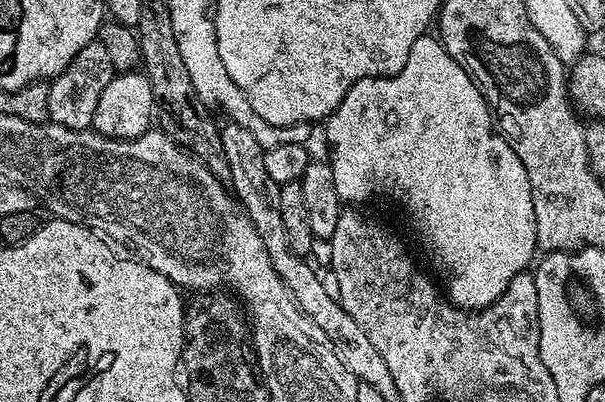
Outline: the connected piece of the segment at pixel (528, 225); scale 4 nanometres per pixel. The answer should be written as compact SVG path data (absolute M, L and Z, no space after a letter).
M426 34L417 39L415 46L411 46L407 66L403 66L401 72L396 72L393 76L363 78L351 85L343 102L339 102L337 109L324 121L323 127L325 127L325 140L329 143L327 163L335 174L335 190L341 201L349 206L365 206L361 204L375 199L376 196L386 196L387 199L401 204L402 210L409 215L414 230L421 235L426 250L433 255L434 266L449 275L445 284L443 283L443 288L448 299L456 307L466 310L480 310L491 306L504 294L507 286L511 286L511 280L534 263L533 252L538 251L537 235L535 234L535 206L531 202L531 182L527 178L527 170L523 166L523 162L519 162L513 145L504 135L495 131L495 116L491 111L491 106L485 101L485 95L478 90L477 85L463 70L463 66L459 66L459 62L455 62L455 58L451 58L451 54L447 54L447 50L436 35Z

